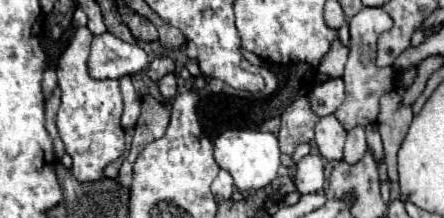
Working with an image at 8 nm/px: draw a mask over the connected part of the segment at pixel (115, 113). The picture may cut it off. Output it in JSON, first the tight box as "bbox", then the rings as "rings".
{"bbox":[56,27,124,181],"rings":[[[78,27],[66,51],[58,59],[58,85],[62,91],[62,105],[58,109],[56,127],[64,141],[66,153],[72,157],[72,173],[78,181],[98,181],[104,177],[108,163],[118,159],[124,151],[124,129],[120,127],[122,95],[116,79],[90,79],[86,59],[90,53],[92,33],[88,27]]]}

